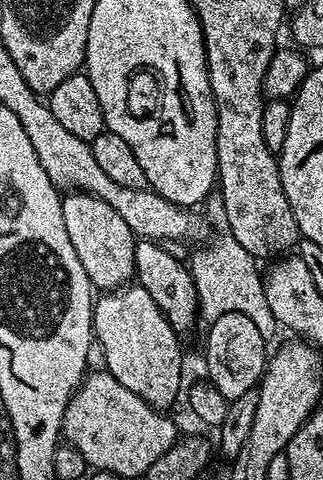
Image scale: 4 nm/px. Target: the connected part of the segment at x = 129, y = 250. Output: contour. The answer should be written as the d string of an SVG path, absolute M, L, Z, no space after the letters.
M85 191L65 194L60 204L66 237L70 237L70 245L74 245L74 253L78 253L78 261L82 261L82 269L86 269L86 277L90 277L93 288L115 289L125 286L136 273L134 249L138 236L130 229L130 225L126 225L126 221L122 221L118 209L113 209L106 205L106 201Z

